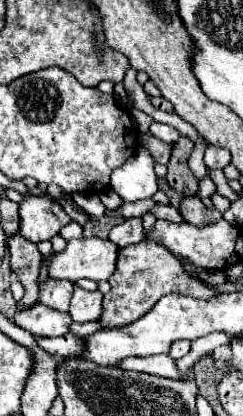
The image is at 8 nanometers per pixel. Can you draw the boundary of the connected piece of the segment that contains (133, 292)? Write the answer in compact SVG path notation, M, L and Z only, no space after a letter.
M140 241L140 243L118 249L116 271L110 277L110 285L112 289L102 299L102 315L98 319L106 329L124 327L138 321L142 315L146 315L154 307L154 303L160 297L168 293L182 293L190 297L216 295L216 291L208 289L202 281L192 279L174 255L166 253L166 249L162 249L160 245L154 245L152 241Z

